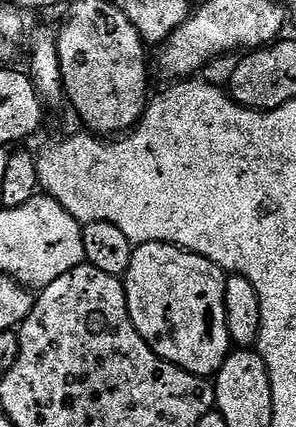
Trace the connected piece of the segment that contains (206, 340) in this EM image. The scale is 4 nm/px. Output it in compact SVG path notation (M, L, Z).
M141 244L133 247L128 272L122 279L138 334L163 360L195 376L208 378L219 372L230 355L223 268L174 244Z

